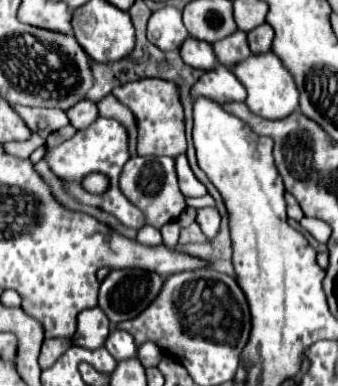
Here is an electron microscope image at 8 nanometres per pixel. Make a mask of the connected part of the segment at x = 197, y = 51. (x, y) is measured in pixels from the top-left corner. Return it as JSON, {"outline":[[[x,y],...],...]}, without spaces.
{"outline":[[[188,37],[186,43],[182,43],[180,55],[182,55],[186,65],[196,67],[196,69],[210,71],[216,65],[216,57],[214,57],[212,45],[206,43],[206,41],[198,41],[194,37]]]}

